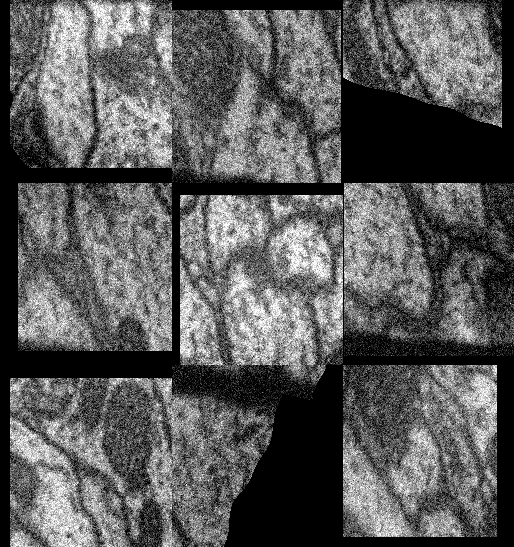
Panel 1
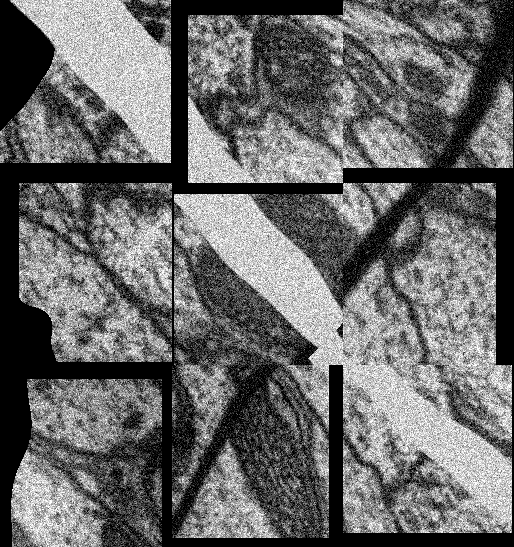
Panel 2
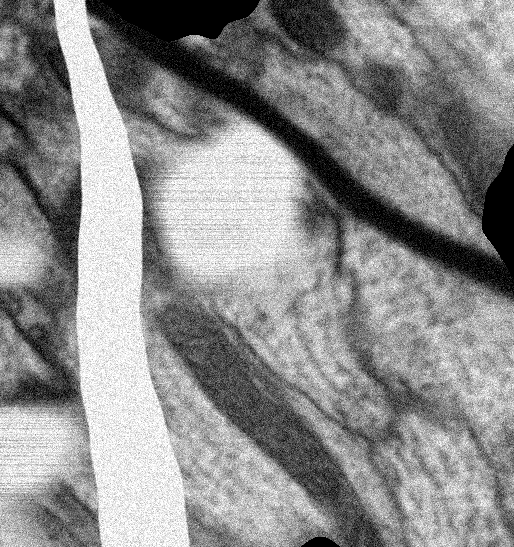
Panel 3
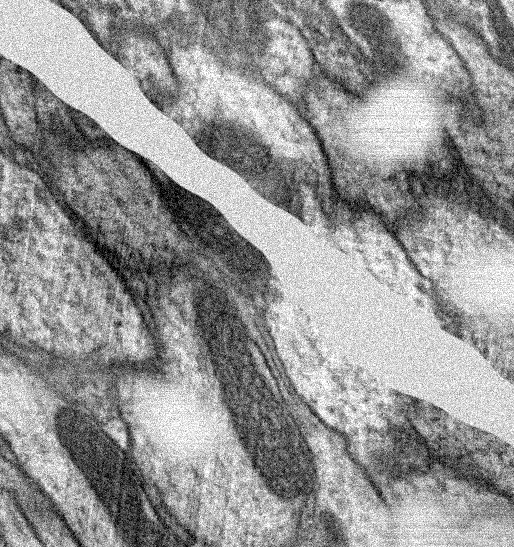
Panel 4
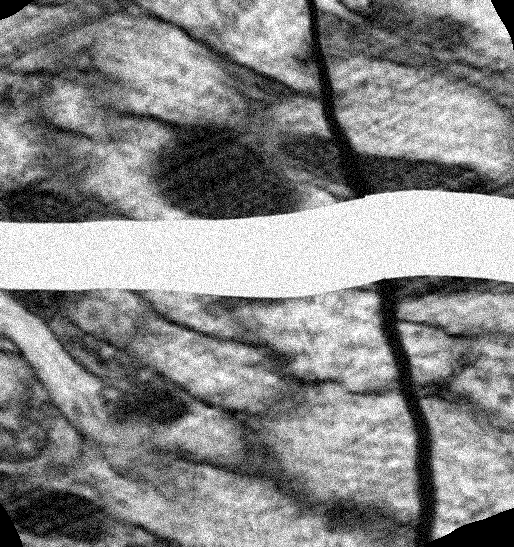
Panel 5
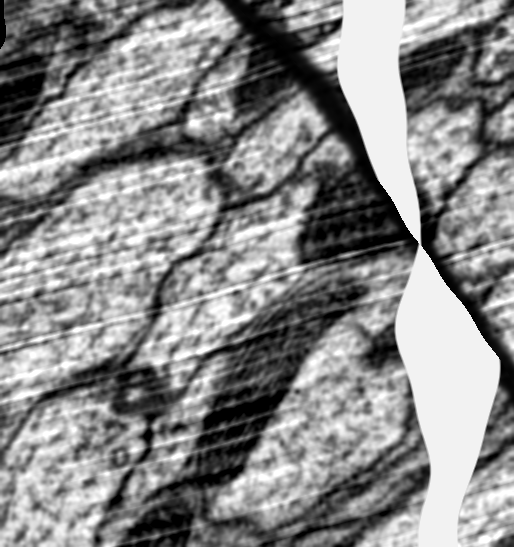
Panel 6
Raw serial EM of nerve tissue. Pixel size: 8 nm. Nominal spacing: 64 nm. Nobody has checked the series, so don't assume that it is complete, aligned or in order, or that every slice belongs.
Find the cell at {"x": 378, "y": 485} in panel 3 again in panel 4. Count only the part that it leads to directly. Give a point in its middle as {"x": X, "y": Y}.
{"x": 356, "y": 526}

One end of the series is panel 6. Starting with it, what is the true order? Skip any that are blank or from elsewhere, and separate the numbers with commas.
6, 3, 5, 2, 1, 4

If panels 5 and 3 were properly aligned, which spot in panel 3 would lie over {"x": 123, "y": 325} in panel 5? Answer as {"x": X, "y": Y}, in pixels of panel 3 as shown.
{"x": 207, "y": 113}

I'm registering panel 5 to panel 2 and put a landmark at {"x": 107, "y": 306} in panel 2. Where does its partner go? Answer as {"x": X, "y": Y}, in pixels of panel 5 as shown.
{"x": 215, "y": 25}

